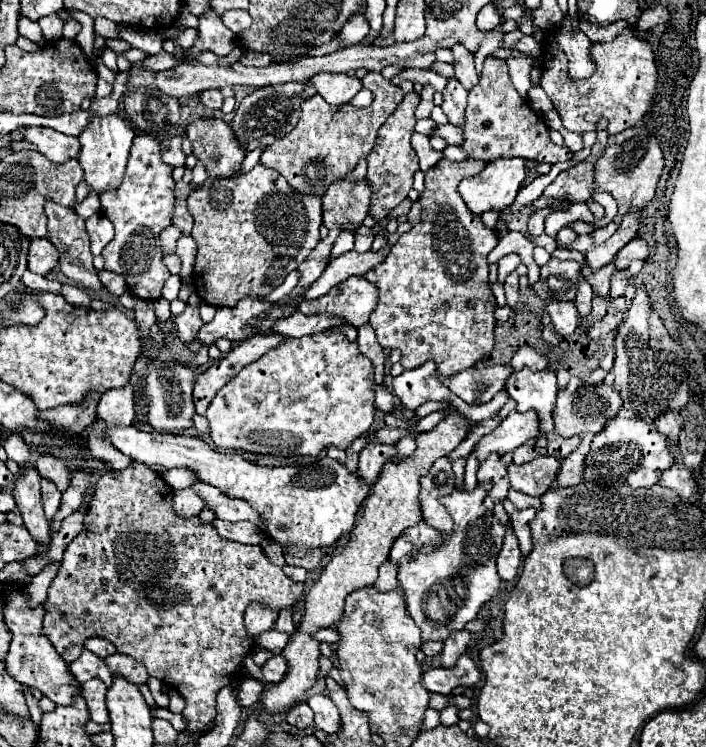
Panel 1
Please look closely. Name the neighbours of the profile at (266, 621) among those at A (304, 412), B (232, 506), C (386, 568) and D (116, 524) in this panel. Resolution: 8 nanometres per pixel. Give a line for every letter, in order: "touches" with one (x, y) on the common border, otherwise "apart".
A: apart
B: apart
C: apart
D: touches (244, 616)

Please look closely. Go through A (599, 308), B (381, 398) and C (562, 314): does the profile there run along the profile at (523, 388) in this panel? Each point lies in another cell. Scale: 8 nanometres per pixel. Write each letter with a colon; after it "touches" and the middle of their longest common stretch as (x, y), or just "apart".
A: apart
B: apart
C: apart

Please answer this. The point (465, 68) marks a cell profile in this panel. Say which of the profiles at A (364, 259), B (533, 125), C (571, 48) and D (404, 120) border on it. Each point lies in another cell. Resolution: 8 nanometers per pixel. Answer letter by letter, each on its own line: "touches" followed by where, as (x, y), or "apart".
A: apart
B: touches (475, 85)
C: apart
D: apart

